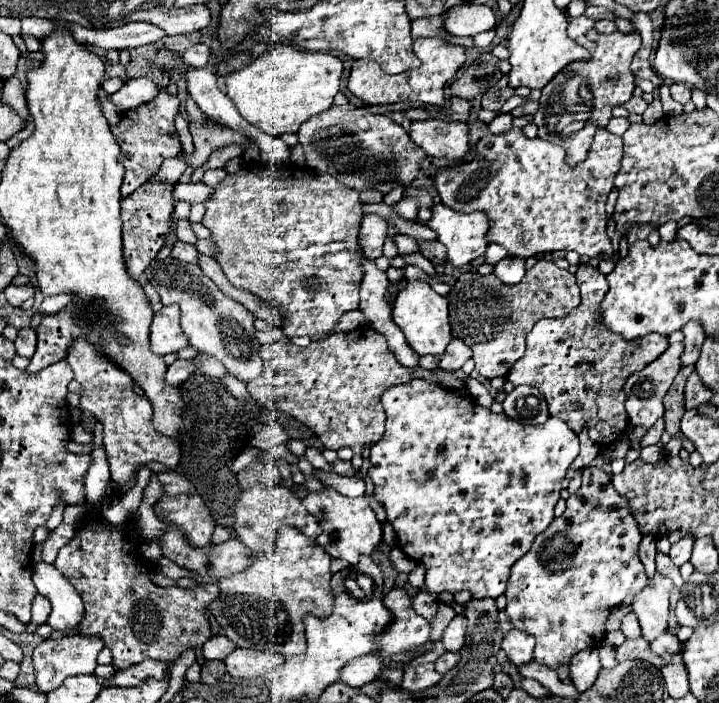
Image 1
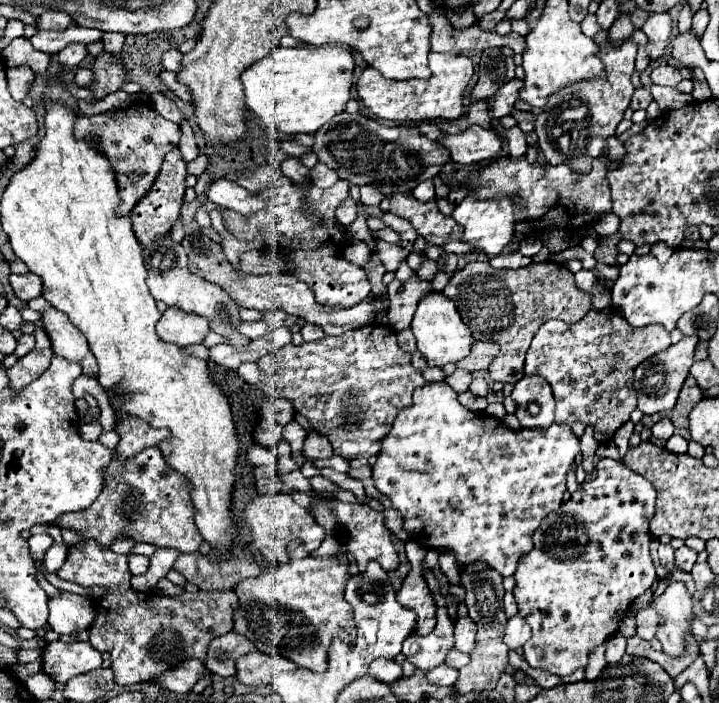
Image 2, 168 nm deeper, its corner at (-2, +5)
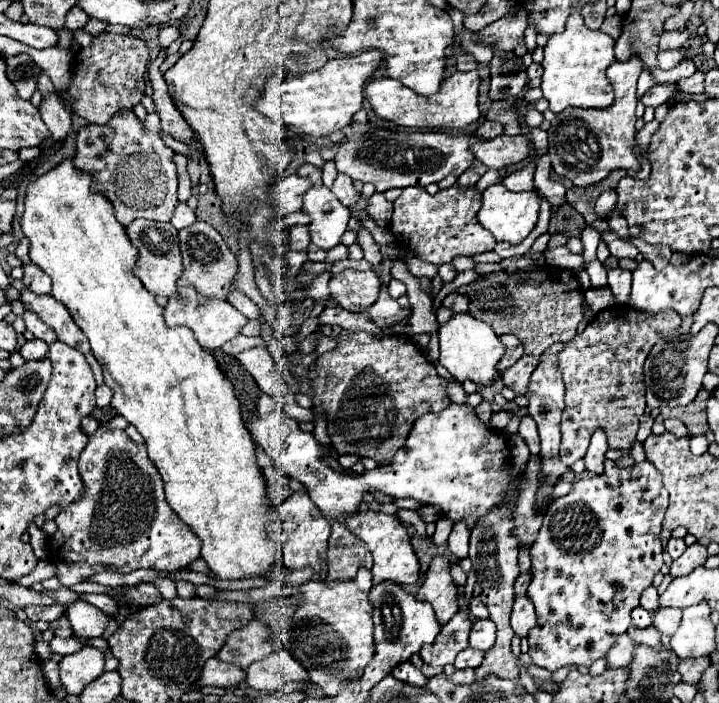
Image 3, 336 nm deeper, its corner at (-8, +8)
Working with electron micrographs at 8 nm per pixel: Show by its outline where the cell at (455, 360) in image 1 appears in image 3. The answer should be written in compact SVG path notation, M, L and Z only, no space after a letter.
M501 336L503 344L507 346L507 356L499 362L499 370L503 372L505 368L511 368L521 356L523 356L523 342L517 336Z

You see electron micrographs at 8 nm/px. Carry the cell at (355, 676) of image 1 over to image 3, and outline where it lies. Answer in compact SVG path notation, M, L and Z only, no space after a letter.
M411 662L407 664L399 664L399 668L395 668L393 672L395 678L399 678L401 682L407 682L407 684L413 684L413 686L423 686L427 684L427 676L423 676L423 672L419 668L415 668Z

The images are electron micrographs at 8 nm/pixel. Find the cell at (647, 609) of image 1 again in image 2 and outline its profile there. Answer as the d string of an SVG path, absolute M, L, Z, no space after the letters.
M681 581L667 585L665 593L651 601L651 607L659 615L657 639L663 645L663 651L669 655L681 655L683 651L683 633L691 629L689 619L693 619L691 595L687 593Z

